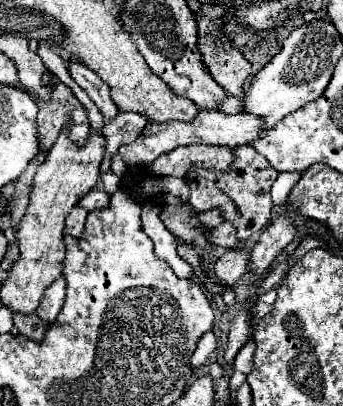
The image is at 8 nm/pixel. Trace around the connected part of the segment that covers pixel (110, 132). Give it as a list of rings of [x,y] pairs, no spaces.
[[[128,112],[128,114],[118,114],[116,120],[108,122],[104,128],[102,128],[102,134],[106,136],[106,156],[100,164],[100,174],[108,172],[108,164],[110,164],[110,158],[112,154],[122,146],[122,144],[128,144],[132,140],[138,138],[138,134],[142,132],[142,128],[148,124],[148,120],[140,114],[134,114],[134,112]]]

